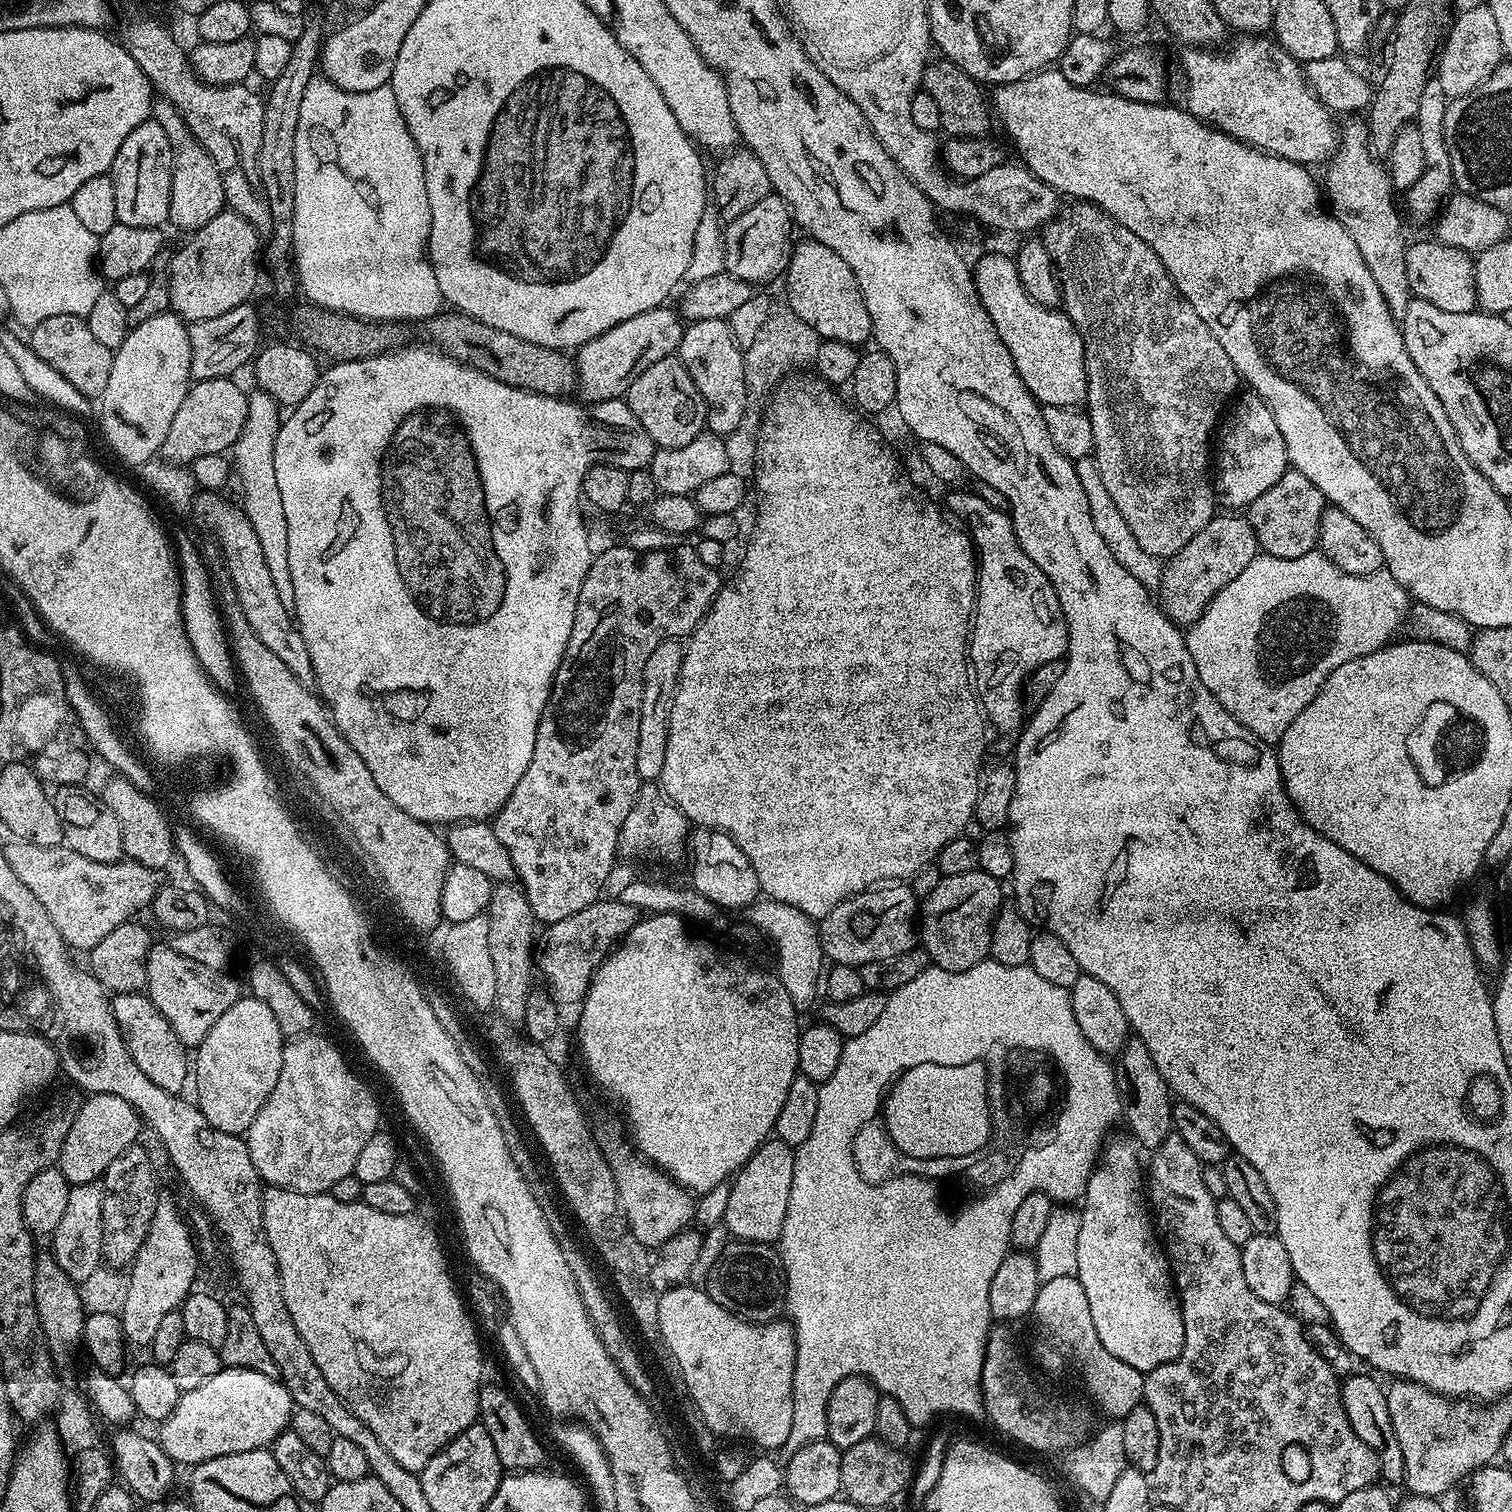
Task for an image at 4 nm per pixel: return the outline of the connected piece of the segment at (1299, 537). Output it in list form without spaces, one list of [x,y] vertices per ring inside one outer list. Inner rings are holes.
[[[1289,470],[1282,474],[1282,478],[1278,478],[1274,486],[1270,486],[1270,490],[1266,490],[1266,494],[1262,494],[1262,498],[1254,498],[1254,502],[1246,509],[1246,518],[1254,530],[1259,551],[1263,555],[1274,558],[1302,558],[1317,547],[1320,538],[1320,519],[1324,517],[1325,511],[1326,501],[1322,490],[1318,490],[1318,486],[1314,486],[1314,482],[1306,478],[1306,474]]]

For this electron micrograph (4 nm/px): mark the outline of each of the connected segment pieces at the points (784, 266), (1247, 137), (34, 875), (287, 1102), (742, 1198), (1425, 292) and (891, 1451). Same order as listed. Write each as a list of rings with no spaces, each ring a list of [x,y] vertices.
[[[769,194],[746,214],[731,221],[724,228],[724,267],[739,280],[760,286],[775,276],[783,277],[788,270],[788,259],[792,256],[794,221],[788,203],[781,196]]]
[[[1244,34],[1230,44],[1223,50],[1192,46],[1181,54],[1180,68],[1184,71],[1182,104],[1186,111],[1203,124],[1217,128],[1219,132],[1225,132],[1243,144],[1259,148],[1261,152],[1269,152],[1271,156],[1281,156],[1305,166],[1323,165],[1336,151],[1338,124],[1332,121],[1334,116],[1329,108],[1312,93],[1312,88],[1304,77],[1301,61],[1293,58],[1275,38],[1264,34]]]
[[[12,842],[16,844],[3,845],[2,851],[6,854],[6,862],[14,866],[14,874],[22,878],[26,886],[30,886],[30,891],[34,893],[34,898],[46,906],[46,914],[50,914],[50,922],[58,926],[58,934],[68,943],[69,949],[84,948],[91,950],[110,934],[120,924],[129,923],[133,919],[135,912],[140,912],[149,907],[152,897],[156,894],[158,881],[157,873],[151,868],[139,863],[137,860],[121,858],[114,864],[108,864],[105,860],[91,860],[82,854],[78,854],[73,848],[61,846],[51,848],[50,846],[38,846],[27,842]]]
[[[316,1035],[297,1036],[285,1043],[282,1070],[278,1070],[278,1086],[270,1090],[270,1098],[266,1098],[246,1133],[250,1158],[261,1181],[298,1194],[331,1193],[334,1182],[353,1175],[354,1162],[358,1162],[362,1146],[366,1146],[381,1127],[380,1108],[371,1090],[352,1073],[343,1054],[326,1037]]]
[[[769,1138],[760,1145],[760,1149],[743,1164],[731,1181],[729,1202],[726,1205],[723,1227],[729,1228],[737,1240],[749,1240],[759,1244],[775,1245],[782,1234],[782,1222],[786,1218],[786,1206],[790,1206],[790,1186],[794,1182],[795,1151],[781,1140]]]
[[[1435,238],[1409,243],[1406,250],[1406,278],[1410,278],[1410,290],[1418,300],[1447,310],[1449,314],[1466,314],[1477,311],[1476,287],[1474,286],[1473,257],[1454,246],[1446,246]]]
[[[869,1438],[854,1442],[854,1446],[843,1449],[842,1482],[840,1491],[862,1510],[880,1508],[888,1504],[900,1491],[911,1485],[914,1473],[914,1460],[907,1456],[907,1451],[895,1448],[893,1444],[879,1438]]]

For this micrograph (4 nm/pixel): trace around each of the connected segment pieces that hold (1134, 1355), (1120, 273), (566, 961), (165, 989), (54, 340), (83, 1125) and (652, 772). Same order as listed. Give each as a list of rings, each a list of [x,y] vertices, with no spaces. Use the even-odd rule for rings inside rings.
[[[1112,1138],[1105,1143],[1088,1179],[1082,1197],[1084,1208],[1079,1209],[1082,1230],[1078,1230],[1078,1270],[1075,1275],[1082,1282],[1082,1290],[1086,1290],[1090,1318],[1094,1318],[1094,1330],[1098,1330],[1102,1346],[1106,1346],[1114,1358],[1122,1358],[1126,1366],[1134,1366],[1134,1370],[1147,1374],[1180,1357],[1184,1345],[1184,1323],[1168,1253],[1150,1211],[1142,1160],[1140,1164],[1137,1149],[1125,1140]]]
[[[1087,202],[1069,204],[1072,205],[1069,208],[1067,205],[1056,219],[1049,220],[1043,226],[1042,239],[1060,277],[1063,311],[1067,312],[1073,326],[1084,339],[1084,361],[1088,367],[1086,408],[1088,421],[1092,427],[1092,451],[1098,466],[1098,474],[1102,474],[1102,486],[1106,486],[1110,498],[1114,498],[1114,506],[1126,520],[1130,532],[1134,534],[1134,538],[1137,539],[1142,550],[1148,554],[1154,554],[1161,560],[1167,560],[1186,545],[1194,534],[1202,530],[1202,527],[1206,526],[1216,514],[1218,501],[1214,480],[1210,475],[1210,445],[1214,440],[1214,429],[1217,427],[1226,405],[1237,395],[1236,387],[1241,387],[1242,381],[1236,373],[1236,367],[1230,354],[1226,354],[1226,350],[1222,350],[1222,342],[1218,342],[1218,338],[1214,338],[1210,326],[1206,326],[1206,322],[1202,322],[1202,318],[1198,318],[1194,306],[1190,306],[1190,302],[1186,302],[1184,295],[1176,289],[1166,266],[1162,266],[1158,254],[1154,254],[1154,250],[1150,246],[1146,246],[1146,242],[1142,238],[1138,238],[1138,234],[1126,230],[1126,226],[1119,224],[1098,205]]]
[[[601,898],[586,906],[586,910],[578,910],[578,914],[570,914],[570,918],[547,925],[548,933],[545,936],[543,933],[538,944],[538,972],[544,975],[548,983],[548,995],[561,1006],[579,1005],[588,992],[597,966],[640,919],[642,912],[634,906],[627,905],[619,898]]]
[[[157,943],[148,952],[146,994],[154,1002],[154,1006],[162,1014],[162,1018],[166,1018],[166,1022],[170,1022],[174,1034],[178,1034],[178,1038],[184,1045],[199,1046],[206,1038],[210,1026],[214,1026],[214,1022],[218,1022],[218,1018],[222,1018],[222,1014],[226,1014],[226,1010],[230,1010],[230,1006],[234,1006],[234,1002],[241,999],[242,991],[240,992],[239,982],[228,975],[224,972],[210,970],[210,966],[202,966],[198,962],[193,962],[191,958],[185,958],[167,943]]]
[[[54,314],[54,318],[45,318],[43,322],[38,322],[30,330],[30,345],[34,354],[42,358],[43,362],[52,366],[58,374],[62,374],[67,382],[70,382],[74,389],[89,398],[99,398],[106,390],[106,382],[110,380],[110,366],[112,365],[113,349],[102,346],[98,338],[90,331],[87,319],[74,314]]]
[[[92,1094],[87,1099],[88,1101],[81,1108],[79,1105],[75,1109],[70,1134],[66,1134],[66,1142],[60,1151],[58,1167],[69,1185],[91,1184],[99,1181],[106,1168],[114,1162],[114,1158],[118,1158],[118,1154],[122,1154],[130,1145],[141,1139],[142,1121],[134,1110],[134,1106],[130,1106],[130,1102],[126,1102],[126,1098],[118,1098],[118,1094]]]
[[[679,639],[663,640],[654,654],[646,658],[646,670],[642,678],[642,710],[638,718],[638,774],[641,781],[659,781],[662,766],[666,762],[666,738],[672,699],[680,683],[680,671],[684,661],[685,645]]]

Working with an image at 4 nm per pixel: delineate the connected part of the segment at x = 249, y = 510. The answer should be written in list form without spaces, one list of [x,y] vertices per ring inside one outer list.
[[[259,390],[253,391],[248,398],[246,426],[232,443],[230,460],[234,465],[235,479],[240,479],[240,488],[244,491],[241,508],[258,536],[266,566],[273,576],[281,605],[288,612],[295,611],[294,584],[289,568],[289,534],[287,533],[286,514],[282,505],[282,494],[278,494],[278,478],[274,474],[274,442],[282,423],[282,408],[270,394]]]

